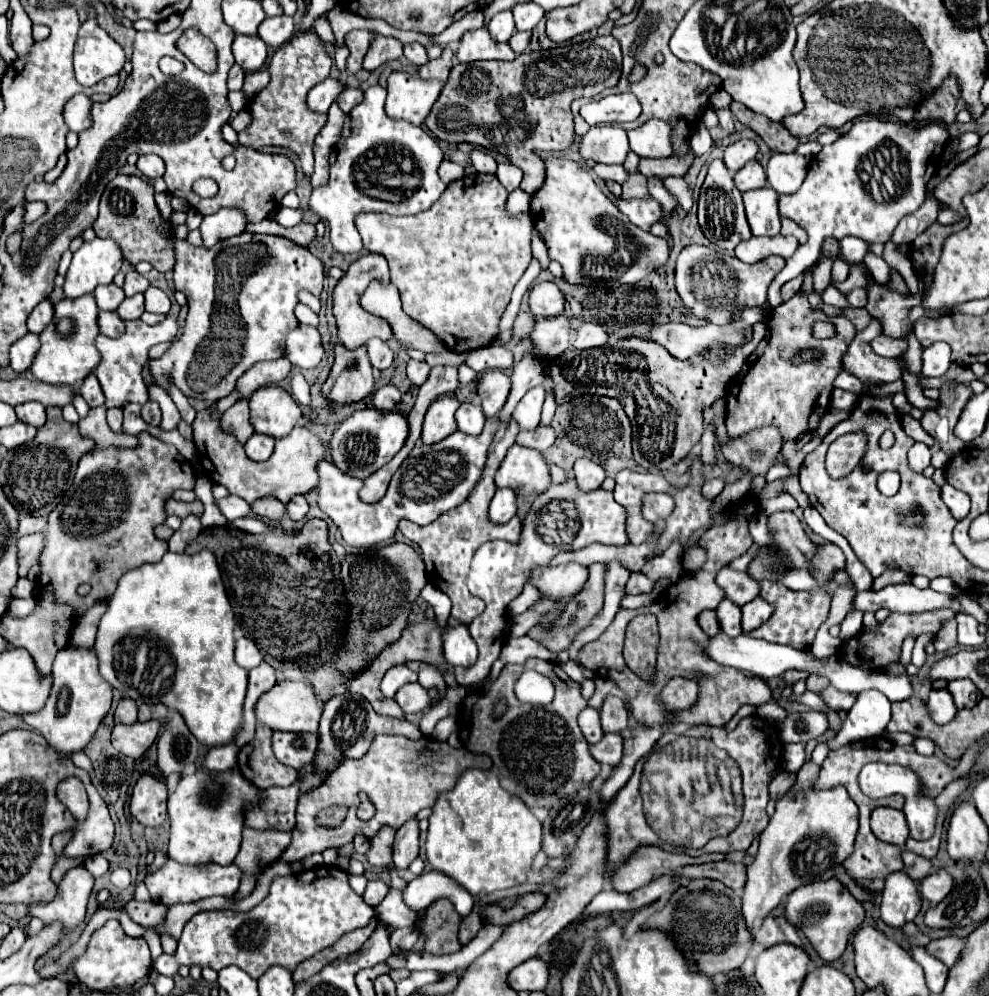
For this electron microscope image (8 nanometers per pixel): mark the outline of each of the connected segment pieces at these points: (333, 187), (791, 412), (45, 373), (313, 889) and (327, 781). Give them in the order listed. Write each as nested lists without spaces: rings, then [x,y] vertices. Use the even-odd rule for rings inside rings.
[[[375,85],[363,91],[363,101],[351,109],[351,113],[345,119],[343,125],[343,139],[337,143],[337,155],[331,157],[331,167],[329,167],[329,183],[327,187],[313,191],[309,207],[319,215],[319,219],[327,221],[329,227],[329,239],[335,251],[343,255],[357,255],[363,251],[363,241],[361,235],[355,227],[357,213],[369,213],[369,211],[379,211],[379,213],[389,213],[389,215],[417,215],[427,209],[441,197],[445,191],[445,183],[437,175],[437,167],[443,159],[443,151],[431,139],[421,127],[415,127],[407,121],[393,121],[385,115],[383,111],[385,103],[385,89]]]
[[[803,293],[793,295],[789,301],[783,301],[777,309],[773,309],[771,317],[767,321],[767,335],[757,345],[757,349],[747,357],[743,371],[729,383],[729,389],[727,389],[727,433],[729,433],[729,437],[741,437],[753,429],[773,425],[779,429],[783,441],[791,441],[791,439],[799,439],[807,431],[817,429],[817,425],[821,423],[821,417],[829,409],[833,383],[835,383],[837,375],[843,371],[841,357],[845,355],[845,349],[849,347],[849,341],[853,341],[855,333],[857,333],[855,325],[849,319],[827,317],[823,311],[815,311],[809,305],[807,295],[803,295]],[[815,321],[833,321],[833,325],[837,327],[837,335],[827,341],[815,341],[811,337],[811,323],[815,323]],[[801,349],[816,349],[821,353],[821,357],[807,361],[803,365],[792,364],[793,356]]]
[[[83,295],[79,299],[61,299],[55,305],[53,321],[39,335],[41,349],[35,355],[29,371],[37,381],[49,385],[77,385],[83,381],[99,363],[99,351],[95,347],[95,337],[99,335],[97,327],[97,303],[93,295]]]
[[[321,865],[297,875],[277,877],[269,895],[247,913],[201,911],[193,915],[179,937],[177,951],[173,955],[161,953],[153,967],[165,977],[175,977],[183,965],[209,967],[213,971],[237,965],[253,979],[259,979],[273,965],[295,971],[299,963],[331,947],[341,935],[369,925],[371,915],[373,907],[349,887],[347,873],[333,865]]]
[[[377,735],[369,747],[369,751],[361,757],[361,759],[345,759],[345,761],[339,761],[337,767],[333,771],[329,771],[323,779],[321,785],[317,785],[317,789],[309,789],[307,793],[303,793],[303,797],[299,797],[297,801],[297,827],[293,831],[293,841],[289,845],[289,849],[281,855],[281,859],[285,859],[287,863],[293,863],[293,861],[299,861],[303,857],[307,857],[309,853],[321,853],[323,849],[329,849],[329,847],[341,847],[345,843],[351,843],[357,835],[367,835],[367,837],[373,837],[381,825],[391,825],[395,829],[399,829],[407,819],[415,817],[423,807],[431,807],[435,803],[435,799],[449,791],[451,787],[455,787],[459,775],[463,771],[467,771],[469,767],[471,769],[481,769],[481,771],[487,771],[491,769],[491,759],[487,755],[475,755],[467,749],[453,749],[449,743],[445,741],[437,741],[437,739],[419,739],[419,741],[411,741],[407,737],[401,737],[401,735]],[[359,791],[365,791],[367,797],[371,799],[371,803],[375,805],[375,815],[373,819],[369,821],[361,821],[357,819],[355,815],[355,809],[357,809],[357,793]],[[329,807],[347,807],[347,815],[343,819],[343,823],[339,827],[323,827],[317,823],[317,813],[323,811],[323,809],[329,809]]]

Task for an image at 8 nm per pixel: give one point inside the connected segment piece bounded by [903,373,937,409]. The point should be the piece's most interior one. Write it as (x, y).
(914, 394)

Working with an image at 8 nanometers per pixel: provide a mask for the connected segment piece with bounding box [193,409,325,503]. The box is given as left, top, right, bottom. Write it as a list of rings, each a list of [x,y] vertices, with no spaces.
[[[209,409],[197,411],[197,417],[193,421],[193,439],[195,447],[201,455],[201,463],[205,465],[205,473],[213,483],[219,483],[229,489],[231,495],[243,497],[245,501],[253,503],[265,495],[275,495],[283,503],[287,503],[293,495],[303,495],[317,487],[317,463],[325,455],[325,447],[317,435],[313,435],[307,427],[295,425],[293,431],[287,437],[281,437],[275,441],[275,451],[267,461],[253,461],[245,455],[243,445],[235,441],[235,437],[221,433],[219,417],[211,413]]]

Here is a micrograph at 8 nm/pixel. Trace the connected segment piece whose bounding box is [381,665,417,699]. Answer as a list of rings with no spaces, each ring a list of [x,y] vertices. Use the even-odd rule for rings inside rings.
[[[395,665],[395,667],[391,667],[391,669],[385,673],[385,677],[383,677],[383,681],[381,681],[381,691],[383,691],[385,697],[393,699],[395,693],[397,693],[397,689],[399,689],[401,685],[405,685],[405,683],[415,683],[415,681],[417,681],[417,673],[415,673],[415,671],[411,671],[407,665]]]

